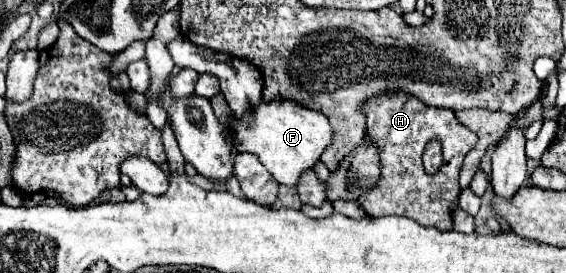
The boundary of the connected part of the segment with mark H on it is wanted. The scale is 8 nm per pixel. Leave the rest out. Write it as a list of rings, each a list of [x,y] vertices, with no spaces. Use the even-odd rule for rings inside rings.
[[[401,93],[373,97],[363,107],[367,115],[367,135],[381,155],[381,181],[375,189],[359,197],[367,215],[401,215],[419,225],[435,227],[439,231],[453,229],[453,209],[459,207],[459,171],[465,155],[475,147],[477,135],[461,125],[451,109],[427,107],[415,97]],[[437,139],[443,149],[443,165],[437,173],[427,173],[423,167],[425,145]]]

